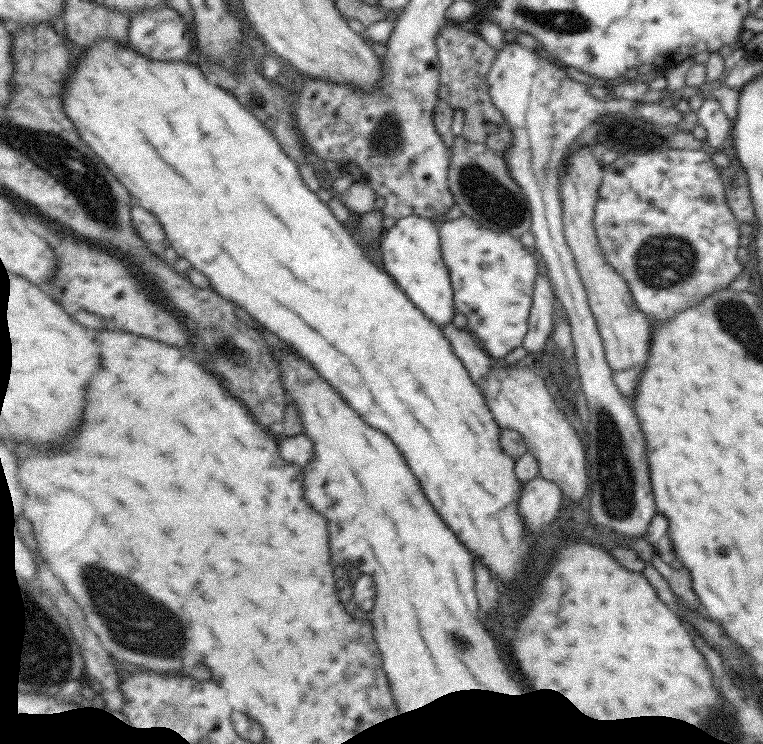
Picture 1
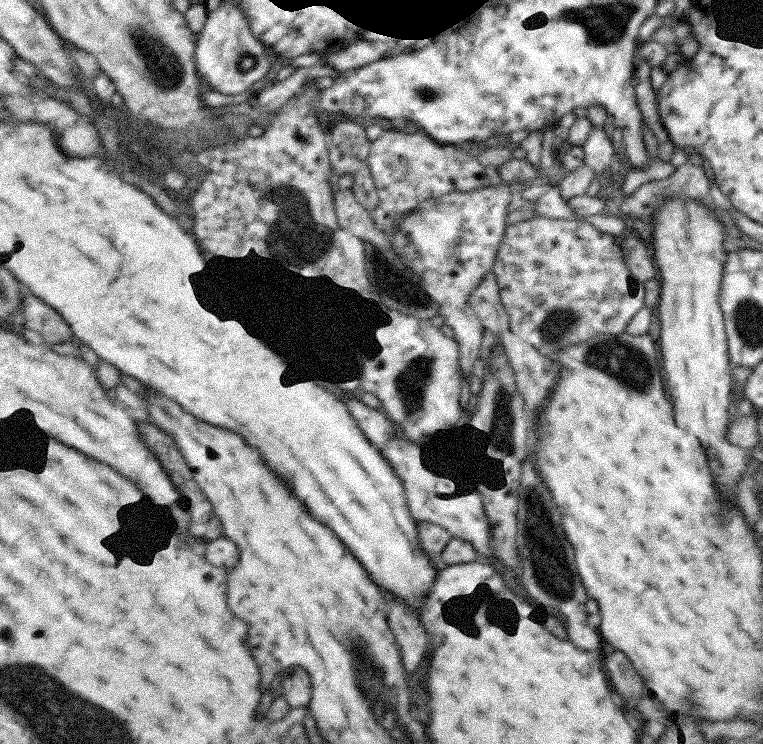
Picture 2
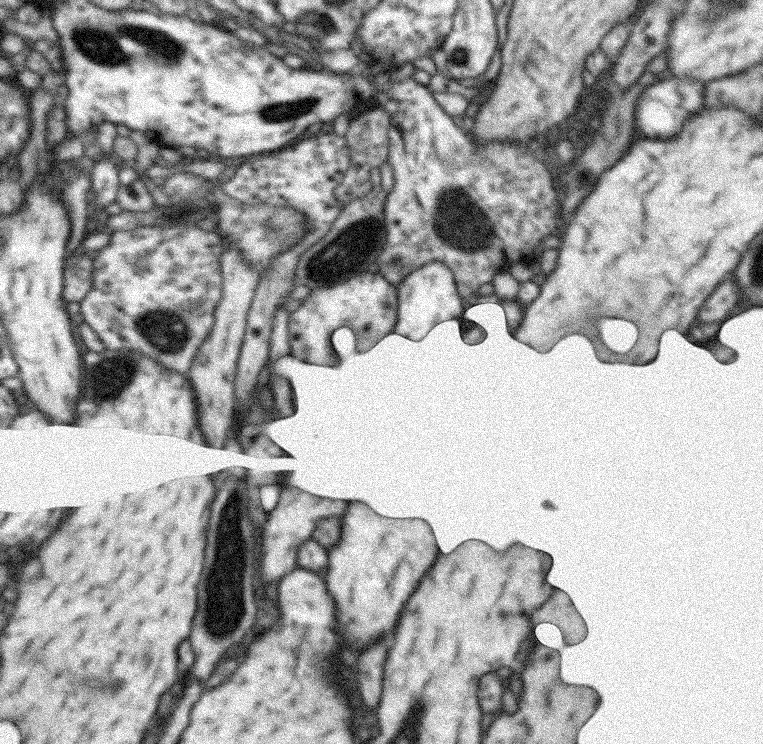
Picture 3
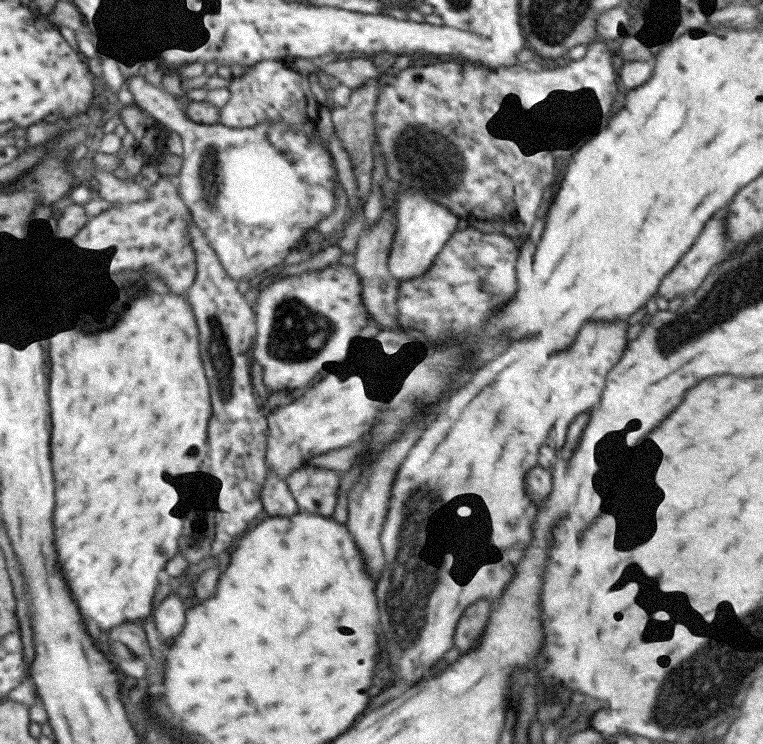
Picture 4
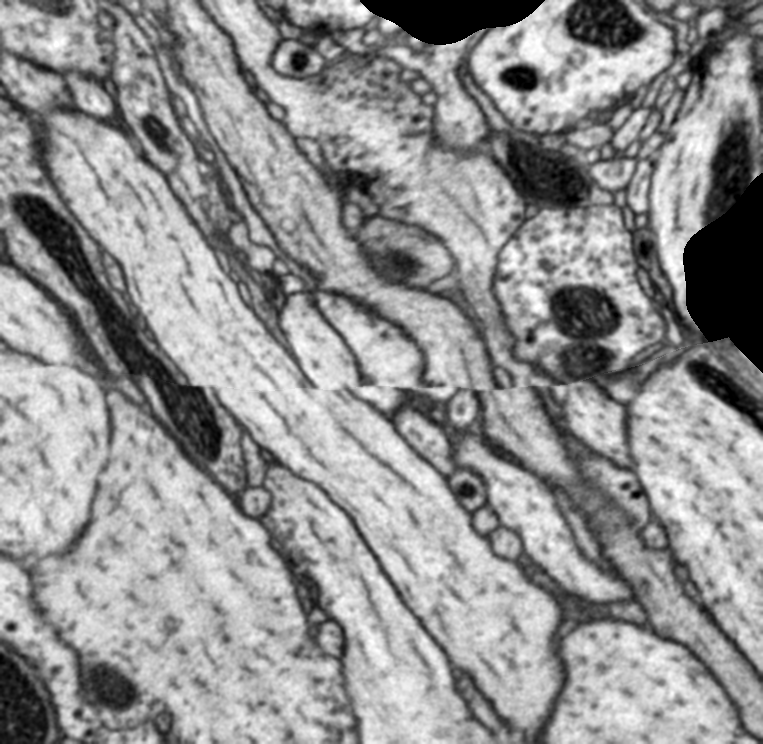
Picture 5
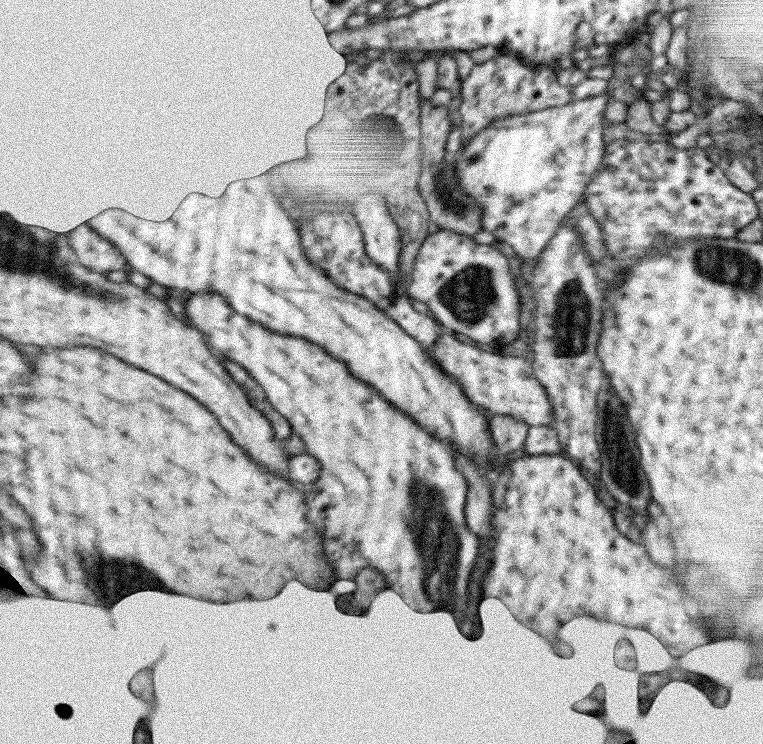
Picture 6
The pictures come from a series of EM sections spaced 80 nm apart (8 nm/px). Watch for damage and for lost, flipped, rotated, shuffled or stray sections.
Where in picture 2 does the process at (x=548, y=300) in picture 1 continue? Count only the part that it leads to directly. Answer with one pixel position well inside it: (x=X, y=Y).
(x=453, y=241)

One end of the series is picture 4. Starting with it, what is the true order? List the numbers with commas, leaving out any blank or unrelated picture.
4, 6, 2, 3, 1, 5

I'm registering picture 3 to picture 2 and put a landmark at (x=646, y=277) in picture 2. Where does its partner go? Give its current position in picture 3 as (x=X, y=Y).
(x=71, y=299)

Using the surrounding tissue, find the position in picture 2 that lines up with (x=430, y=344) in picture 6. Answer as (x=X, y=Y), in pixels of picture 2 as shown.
(x=371, y=437)

